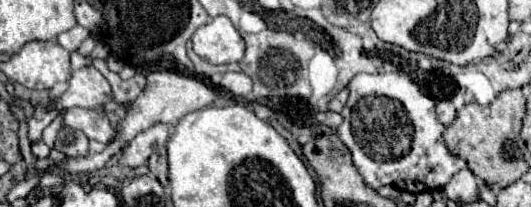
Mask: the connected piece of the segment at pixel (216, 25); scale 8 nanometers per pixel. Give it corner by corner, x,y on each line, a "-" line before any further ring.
217,16
201,26
193,38
193,50
209,64
239,62
245,54
245,42
229,18

